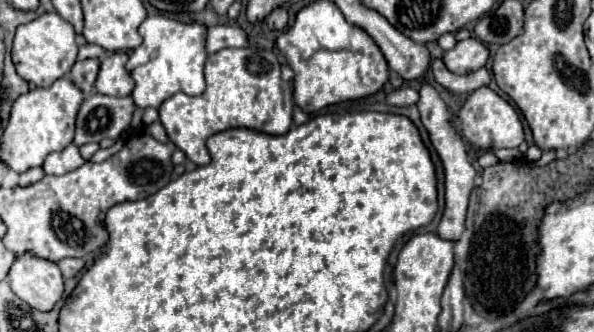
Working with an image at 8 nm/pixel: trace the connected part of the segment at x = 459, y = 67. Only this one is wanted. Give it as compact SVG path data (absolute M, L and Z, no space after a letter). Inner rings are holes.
M468 38L458 42L452 50L444 52L442 60L450 72L470 74L486 64L488 48L478 38Z

